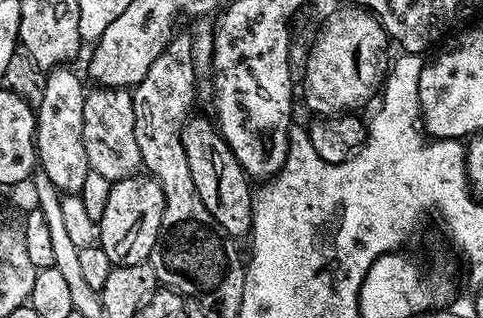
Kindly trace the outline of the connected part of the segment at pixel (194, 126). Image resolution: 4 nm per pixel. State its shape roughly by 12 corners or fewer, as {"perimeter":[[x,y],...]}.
{"perimeter":[[212,119],[181,132],[203,206],[234,238],[253,227],[254,189]]}

